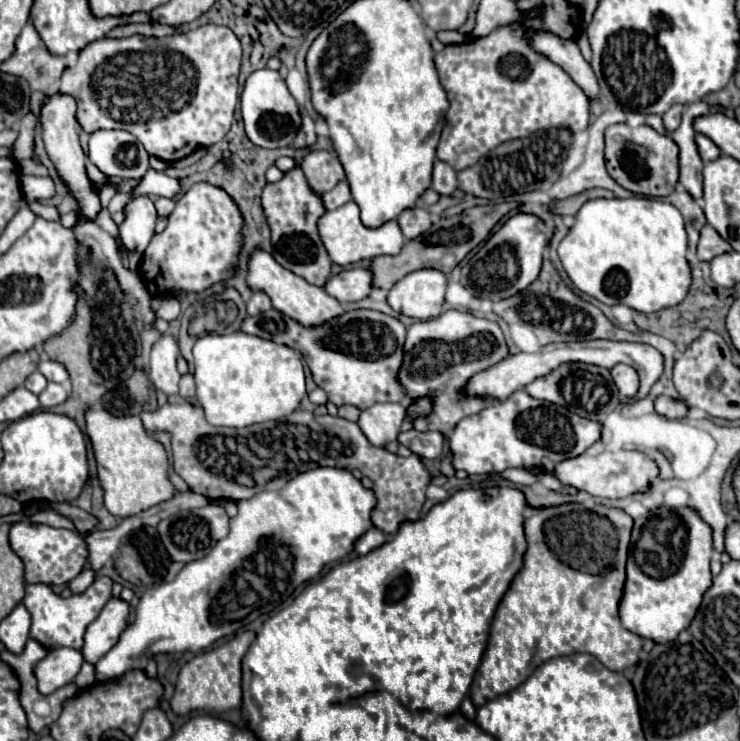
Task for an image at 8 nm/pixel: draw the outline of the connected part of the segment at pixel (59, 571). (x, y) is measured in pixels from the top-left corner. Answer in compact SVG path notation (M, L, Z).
M15 523L9 533L11 549L25 563L27 583L47 583L47 585L67 585L75 579L87 561L87 545L81 535L69 529L55 529L41 523Z

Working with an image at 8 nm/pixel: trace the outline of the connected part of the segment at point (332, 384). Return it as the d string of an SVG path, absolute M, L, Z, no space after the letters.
M271 309L255 317L247 315L241 331L301 351L313 373L313 381L337 407L353 405L363 411L373 403L405 401L407 393L403 393L403 385L399 385L399 377L395 377L403 363L405 325L395 317L371 309L357 309L347 311L321 327L303 327L277 309Z

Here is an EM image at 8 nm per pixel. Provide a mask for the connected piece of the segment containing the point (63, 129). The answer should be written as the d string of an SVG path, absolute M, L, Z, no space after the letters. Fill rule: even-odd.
M51 95L49 101L41 109L41 127L43 127L43 143L49 159L55 165L59 179L67 185L71 195L75 197L79 209L79 221L93 221L101 213L101 201L93 183L87 177L85 169L85 153L79 143L79 123L75 119L75 99L71 95Z

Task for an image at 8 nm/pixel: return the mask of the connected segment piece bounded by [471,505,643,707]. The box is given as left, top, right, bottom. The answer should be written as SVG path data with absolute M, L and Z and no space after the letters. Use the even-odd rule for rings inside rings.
M577 505L529 507L524 515L525 535L529 543L529 549L525 553L525 567L515 575L511 587L507 589L495 611L489 631L489 643L471 685L471 699L477 707L483 705L483 701L489 701L493 695L497 697L499 693L507 693L515 689L515 685L521 685L539 665L543 665L551 657L589 653L597 657L607 669L623 671L639 661L639 653L643 649L643 639L627 631L619 619L619 603L623 599L625 587L625 565L623 561L619 561L619 545L623 537L631 535L633 519L627 513L599 515ZM617 521L625 521L627 525L615 527Z

